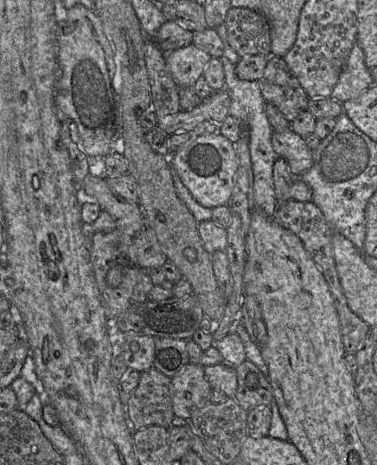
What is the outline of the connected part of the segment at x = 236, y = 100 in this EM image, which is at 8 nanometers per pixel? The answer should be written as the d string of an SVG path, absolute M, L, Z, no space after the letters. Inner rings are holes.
M224 24L217 26L215 30L223 43L223 54L219 59L223 64L225 75L224 88L230 96L229 115L236 118L242 125L242 133L244 130L244 133L248 134L253 172L251 188L252 210L257 208L271 217L277 206L277 199L273 188L273 165L279 157L272 146L273 129L265 112L266 102L262 97L258 81L241 80L237 76L236 65L241 57L229 45Z

